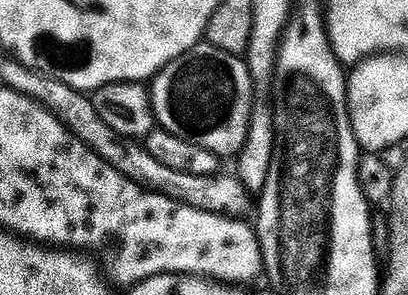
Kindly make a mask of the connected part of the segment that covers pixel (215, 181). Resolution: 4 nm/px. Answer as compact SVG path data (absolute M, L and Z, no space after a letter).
M143 144L139 145L138 155L132 155L132 159L138 165L119 165L116 168L122 175L126 175L126 179L130 179L139 185L145 185L149 190L155 191L162 196L175 198L184 205L197 208L198 211L212 212L218 216L237 219L245 216L243 213L248 209L250 192L243 185L240 176L237 176L235 172L221 171L212 173L209 177L194 175L193 173L176 173L164 164L158 163Z

